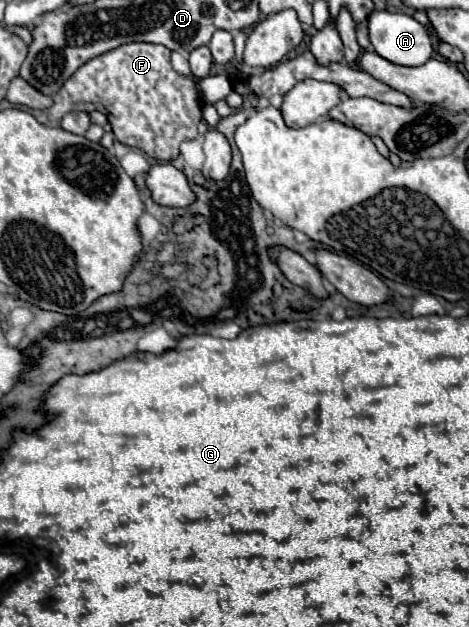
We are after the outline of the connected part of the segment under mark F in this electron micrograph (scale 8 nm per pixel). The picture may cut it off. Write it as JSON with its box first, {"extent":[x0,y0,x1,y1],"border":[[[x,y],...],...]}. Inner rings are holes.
{"extent":[47,43,201,161],"border":[[[127,43],[113,51],[107,51],[85,65],[81,65],[65,85],[53,95],[53,105],[47,115],[49,121],[61,121],[61,117],[69,111],[99,111],[108,114],[108,120],[115,139],[123,145],[137,147],[153,159],[173,161],[179,155],[179,143],[185,139],[193,139],[197,135],[197,125],[201,123],[201,103],[195,81],[173,71],[169,61],[171,51],[165,45],[155,43]]]}

